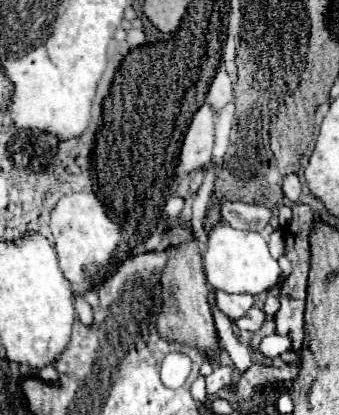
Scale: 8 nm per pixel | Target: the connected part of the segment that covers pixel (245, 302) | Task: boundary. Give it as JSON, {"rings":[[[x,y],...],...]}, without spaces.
{"rings":[[[220,289],[214,291],[214,299],[216,299],[216,307],[226,315],[230,317],[232,321],[240,319],[240,315],[246,315],[246,311],[252,307],[254,299],[252,295],[248,293],[242,293],[242,295],[228,295]]]}

